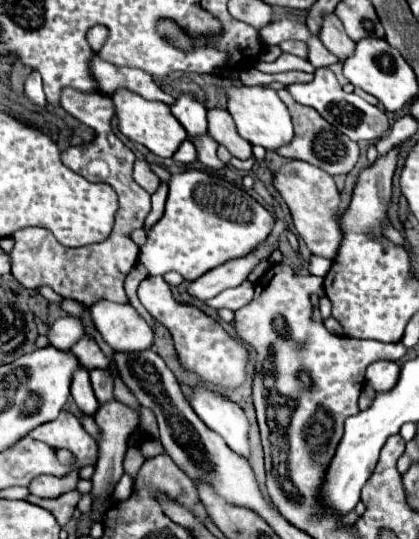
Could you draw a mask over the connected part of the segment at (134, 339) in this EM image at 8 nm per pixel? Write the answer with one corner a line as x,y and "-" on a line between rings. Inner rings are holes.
99,299
89,309
97,331
113,351
141,351
151,347
153,329
129,303
121,305

